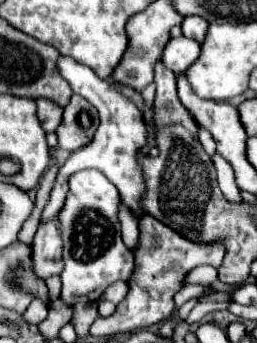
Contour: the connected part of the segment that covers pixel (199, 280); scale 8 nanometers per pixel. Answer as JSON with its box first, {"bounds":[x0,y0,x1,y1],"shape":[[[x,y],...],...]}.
{"bounds":[187,266,217,284],"shape":[[[199,266],[187,276],[187,284],[213,284],[217,280],[217,268],[213,266]]]}

